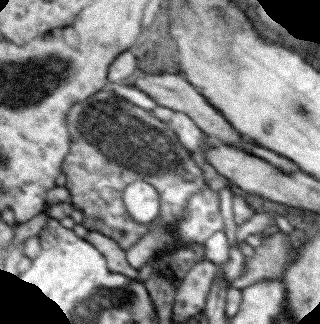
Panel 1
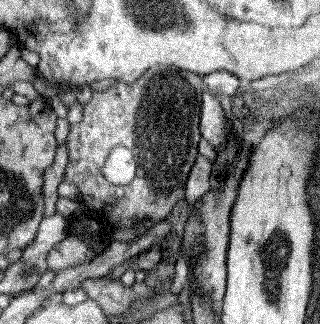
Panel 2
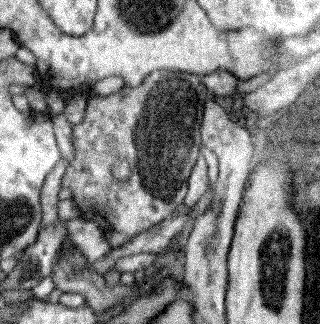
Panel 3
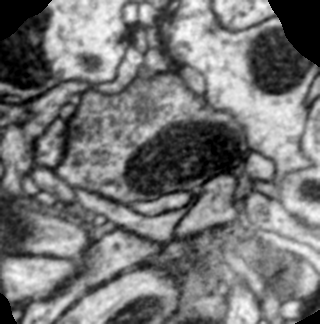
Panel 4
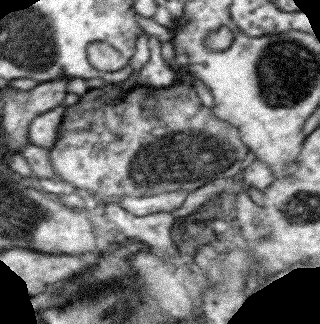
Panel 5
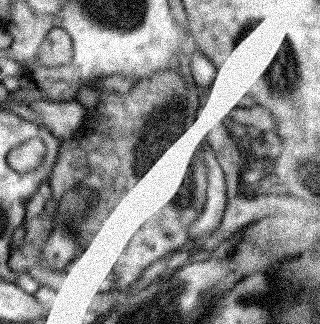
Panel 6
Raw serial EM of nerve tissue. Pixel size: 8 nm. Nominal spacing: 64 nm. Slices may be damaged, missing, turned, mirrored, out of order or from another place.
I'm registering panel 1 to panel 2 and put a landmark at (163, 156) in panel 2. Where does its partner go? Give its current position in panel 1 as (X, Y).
(156, 156)

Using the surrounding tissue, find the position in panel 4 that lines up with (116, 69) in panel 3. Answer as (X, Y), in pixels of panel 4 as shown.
(213, 74)

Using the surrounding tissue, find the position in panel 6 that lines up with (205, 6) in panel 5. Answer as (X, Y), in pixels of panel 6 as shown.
(23, 40)

